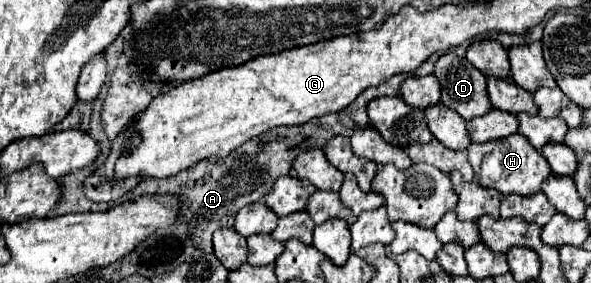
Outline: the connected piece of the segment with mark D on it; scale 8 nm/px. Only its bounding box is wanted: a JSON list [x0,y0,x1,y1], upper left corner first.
[433,53,491,121]

